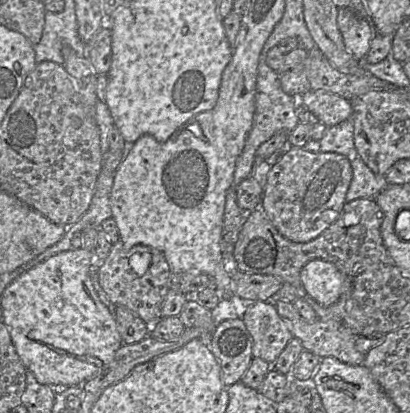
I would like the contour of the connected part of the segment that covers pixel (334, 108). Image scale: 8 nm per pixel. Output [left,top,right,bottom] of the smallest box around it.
[298,90,352,127]

